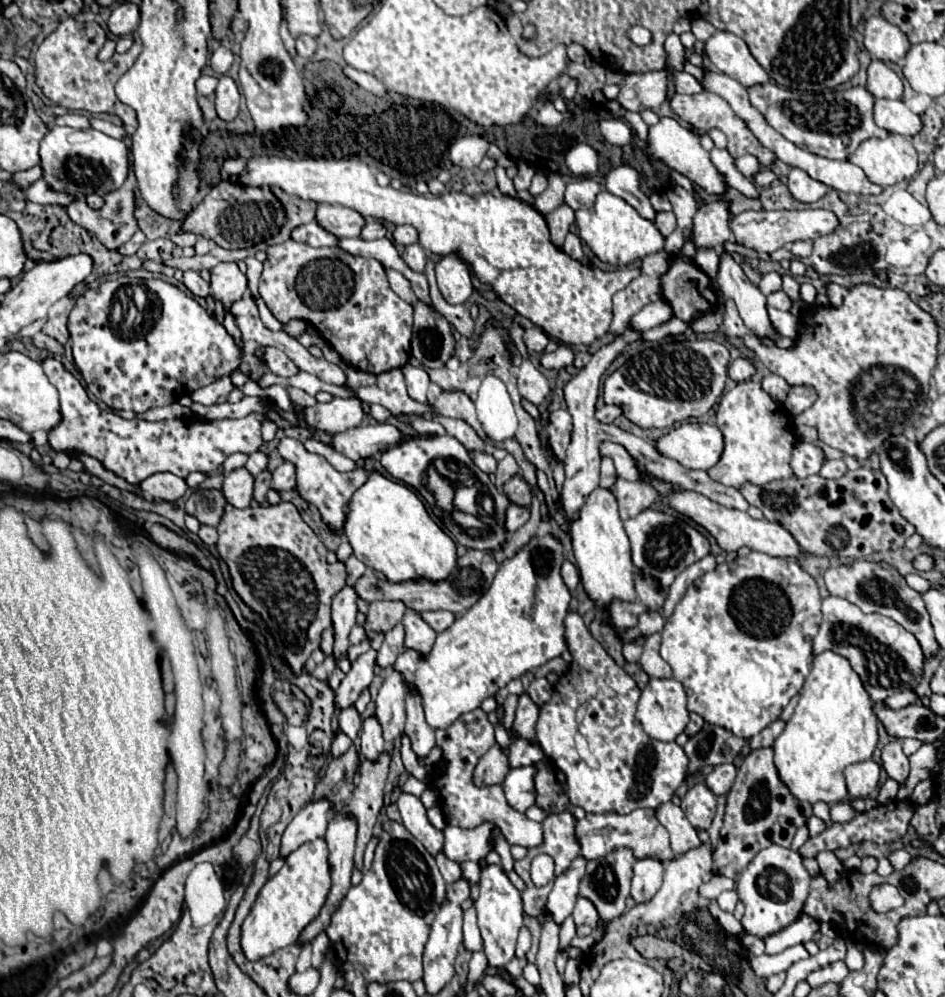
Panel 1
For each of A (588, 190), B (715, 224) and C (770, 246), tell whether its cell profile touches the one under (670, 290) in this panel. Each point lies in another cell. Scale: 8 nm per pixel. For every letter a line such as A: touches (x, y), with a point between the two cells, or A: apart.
A: apart
B: touches (686, 256)
C: apart

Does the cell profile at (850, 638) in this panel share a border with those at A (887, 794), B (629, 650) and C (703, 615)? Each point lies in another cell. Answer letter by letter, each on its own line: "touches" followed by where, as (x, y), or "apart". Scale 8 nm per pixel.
A: apart
B: apart
C: touches (819, 624)

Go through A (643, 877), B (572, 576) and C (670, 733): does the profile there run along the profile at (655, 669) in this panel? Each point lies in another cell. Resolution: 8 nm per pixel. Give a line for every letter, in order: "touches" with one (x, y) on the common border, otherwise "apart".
A: apart
B: apart
C: touches (660, 677)

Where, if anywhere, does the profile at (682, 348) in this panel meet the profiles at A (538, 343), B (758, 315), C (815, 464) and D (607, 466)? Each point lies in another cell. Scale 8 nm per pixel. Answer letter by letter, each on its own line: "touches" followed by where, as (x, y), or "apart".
A: apart
B: apart
C: apart
D: apart

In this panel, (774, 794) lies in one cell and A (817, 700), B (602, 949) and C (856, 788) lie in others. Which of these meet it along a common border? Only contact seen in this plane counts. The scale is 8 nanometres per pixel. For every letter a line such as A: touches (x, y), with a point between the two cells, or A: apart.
A: touches (783, 781)
B: touches (711, 862)
C: apart

